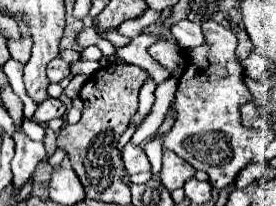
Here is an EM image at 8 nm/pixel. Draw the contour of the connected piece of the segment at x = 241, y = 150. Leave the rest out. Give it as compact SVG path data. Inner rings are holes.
M208 20L202 24L204 44L186 50L186 70L180 76L178 90L174 96L174 124L168 132L156 134L152 140L162 140L164 150L176 152L192 168L202 170L210 176L214 188L226 188L234 182L238 172L252 160L248 148L248 132L240 124L238 108L252 100L244 84L244 68L236 56L238 40L234 32L222 28L222 24Z

